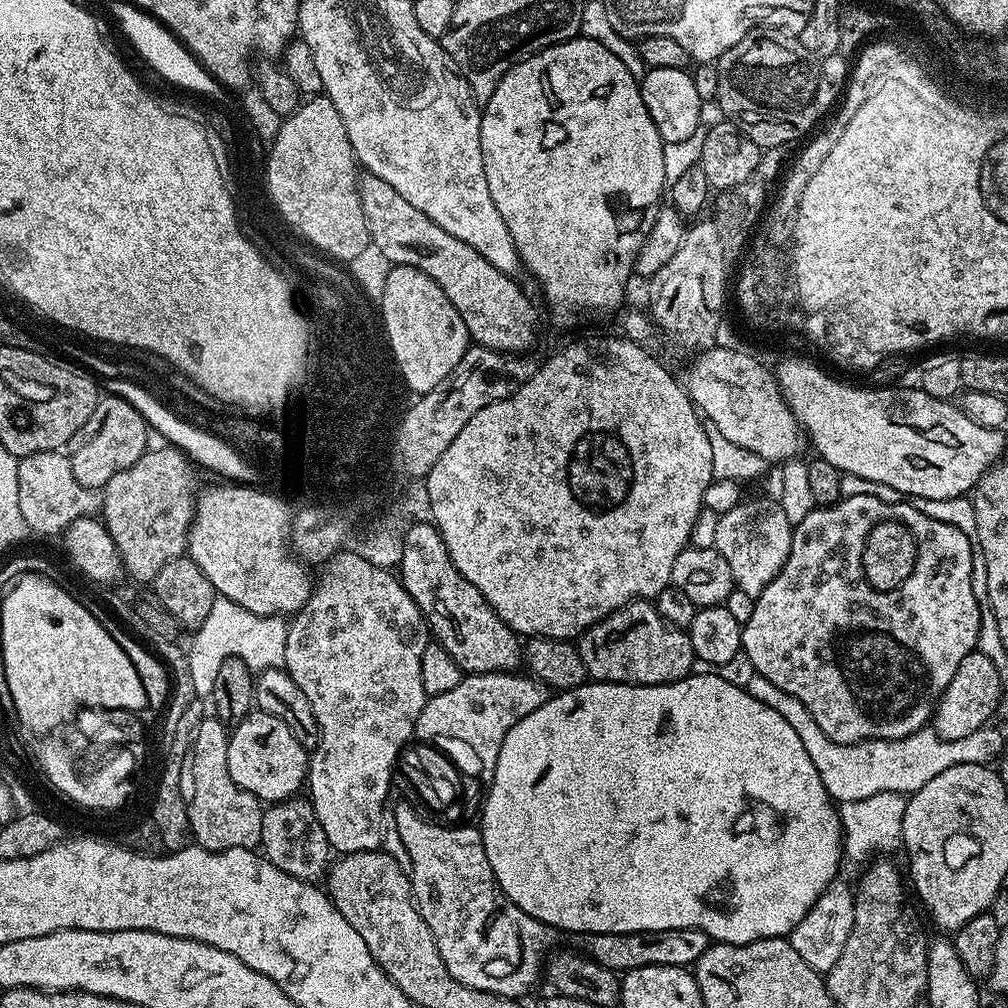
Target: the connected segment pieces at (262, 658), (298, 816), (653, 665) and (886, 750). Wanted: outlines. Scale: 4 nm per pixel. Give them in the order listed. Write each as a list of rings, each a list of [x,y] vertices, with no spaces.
[[[217,595],[214,606],[210,606],[210,614],[206,614],[206,622],[200,624],[199,631],[216,632],[216,644],[224,648],[223,655],[238,656],[250,669],[284,667],[288,620],[283,616],[250,614],[246,606],[238,606],[238,602],[230,602],[230,598]]]
[[[304,798],[283,800],[281,804],[264,808],[259,847],[267,860],[278,866],[278,870],[299,880],[319,881],[319,876],[321,875],[321,879],[330,868],[328,839],[314,814],[311,803]]]
[[[633,600],[579,637],[582,662],[593,681],[605,684],[669,684],[692,671],[696,655],[687,631],[667,624],[655,603]]]
[[[754,675],[747,686],[748,692],[758,702],[766,702],[770,710],[782,714],[790,727],[796,731],[806,754],[810,754],[810,762],[814,762],[814,770],[818,770],[818,778],[822,778],[822,786],[831,794],[833,801],[845,804],[858,802],[858,798],[870,798],[879,792],[903,792],[911,794],[922,790],[926,782],[938,778],[942,770],[950,770],[950,766],[959,764],[995,765],[1005,755],[1004,736],[993,726],[985,726],[974,730],[974,734],[966,734],[966,738],[947,740],[934,730],[921,730],[901,740],[863,740],[857,744],[839,744],[818,727],[818,722],[810,718],[810,710],[794,698],[794,694],[786,694],[786,690],[778,690],[774,682]]]

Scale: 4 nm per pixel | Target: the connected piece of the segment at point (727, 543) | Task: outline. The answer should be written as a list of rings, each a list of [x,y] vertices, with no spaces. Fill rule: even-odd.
[[[741,499],[732,510],[718,516],[715,521],[716,533],[711,543],[726,558],[730,566],[732,583],[735,591],[751,596],[760,596],[774,578],[786,566],[786,558],[790,554],[793,526],[786,520],[785,511],[775,499],[748,500]]]

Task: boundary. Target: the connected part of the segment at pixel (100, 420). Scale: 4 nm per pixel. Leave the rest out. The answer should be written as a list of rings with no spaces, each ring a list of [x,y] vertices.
[[[105,395],[96,405],[94,414],[90,414],[86,426],[82,426],[82,430],[78,430],[76,439],[70,445],[68,461],[74,470],[74,478],[78,478],[78,482],[83,488],[103,489],[104,484],[110,482],[110,478],[114,478],[114,474],[118,474],[118,470],[126,470],[130,466],[134,466],[134,462],[138,462],[140,455],[149,447],[148,436],[150,437],[150,429],[138,410],[134,410],[130,403],[121,397]]]

